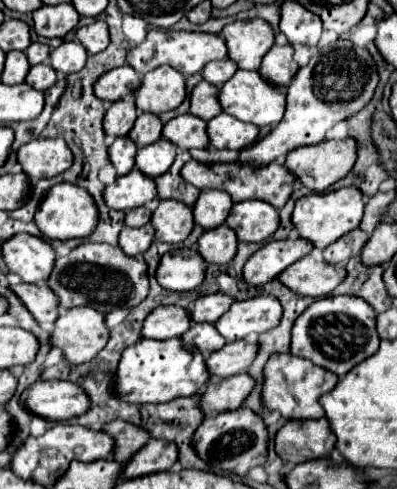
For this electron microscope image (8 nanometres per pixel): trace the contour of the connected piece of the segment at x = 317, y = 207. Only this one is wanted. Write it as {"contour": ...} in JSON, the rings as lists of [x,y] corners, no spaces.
{"contour":[[[346,186],[346,188],[324,192],[324,194],[302,196],[294,206],[292,224],[294,224],[294,230],[296,230],[298,238],[304,238],[314,248],[324,250],[326,246],[330,246],[340,236],[348,234],[350,230],[354,230],[360,224],[362,210],[364,210],[364,200],[360,196],[360,190],[352,188],[352,186]]]}

